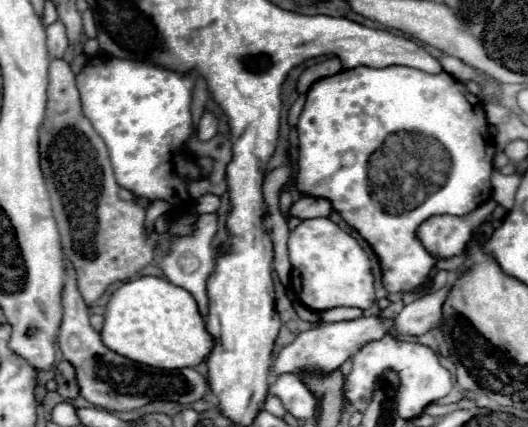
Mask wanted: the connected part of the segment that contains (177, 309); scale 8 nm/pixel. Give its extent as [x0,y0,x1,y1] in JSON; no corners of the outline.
[100,276,212,368]

